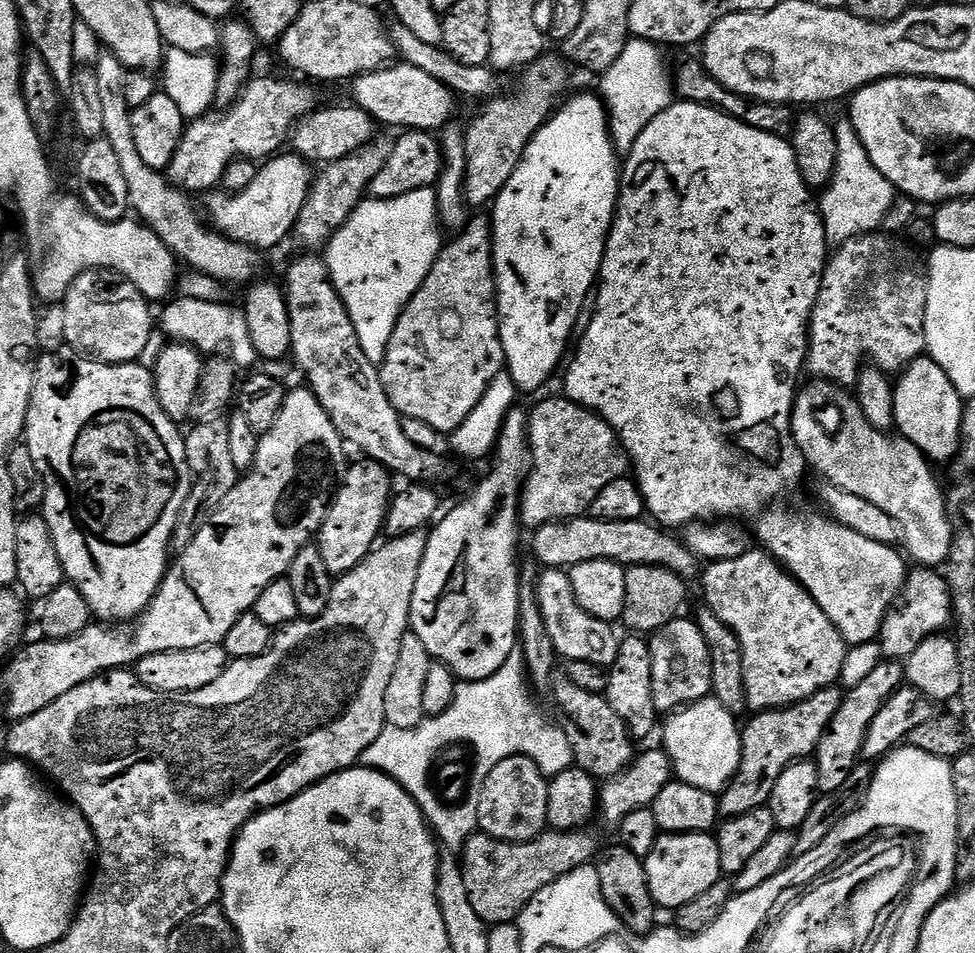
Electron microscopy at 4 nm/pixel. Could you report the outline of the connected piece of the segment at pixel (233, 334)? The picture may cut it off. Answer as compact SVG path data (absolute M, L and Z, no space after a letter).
M186 296L171 299L161 316L158 316L158 326L167 339L175 343L189 344L202 354L227 355L228 359L239 369L250 368L259 361L257 351L250 339L246 316L241 307L224 304L219 300L204 301Z

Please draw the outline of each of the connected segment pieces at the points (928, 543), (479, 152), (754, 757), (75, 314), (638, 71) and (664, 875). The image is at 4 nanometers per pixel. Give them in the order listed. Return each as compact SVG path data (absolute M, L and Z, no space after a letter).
M816 378L799 389L796 403L792 405L792 436L802 450L804 463L812 468L827 483L838 486L842 490L850 490L850 494L858 494L858 498L866 498L866 502L874 502L878 510L886 510L890 518L895 520L897 529L902 533L903 551L916 559L920 566L943 565L951 552L953 528L947 518L947 502L945 489L940 489L936 476L932 473L933 465L927 456L923 456L910 441L903 436L879 432L866 418L851 391L828 378Z
M545 54L538 57L533 63L528 65L519 73L520 85L516 90L503 96L497 94L483 105L484 108L472 120L472 125L464 128L464 141L466 142L466 178L464 179L464 193L468 199L469 209L480 210L485 206L491 205L495 201L496 196L506 186L506 182L510 182L510 178L514 174L514 170L518 170L520 160L524 156L524 151L529 142L534 138L534 134L543 124L548 121L548 117L552 115L557 107L556 99L563 94L568 88L568 71L569 65L566 63L563 55Z
M840 686L823 688L818 694L787 708L755 713L751 717L753 720L743 725L740 734L742 754L738 770L718 796L721 817L750 814L750 810L765 807L774 790L774 782L778 782L782 772L796 761L807 761L815 753L818 742L822 742L822 734L826 734L826 726L834 722L834 714L838 714L838 706L842 706L844 694L845 689Z
M107 270L83 272L70 286L70 290L62 301L64 307L64 340L67 347L101 364L130 364L136 362L142 350L146 347L154 331L154 312L150 309L149 301L134 285L129 284L122 276Z
M629 39L622 54L618 54L618 62L599 77L598 92L608 113L608 129L617 153L627 154L634 142L638 142L638 134L674 103L674 89L669 73L664 73L660 65L660 52L648 40Z
M707 832L662 834L654 842L654 850L650 850L650 854L643 857L643 861L652 901L660 910L675 910L686 906L686 902L694 902L698 894L706 894L710 886L722 879L716 837Z

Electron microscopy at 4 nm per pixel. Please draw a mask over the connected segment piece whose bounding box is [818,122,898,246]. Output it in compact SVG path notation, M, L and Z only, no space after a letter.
M848 122L848 124L840 125L837 123L834 131L838 142L838 162L832 175L832 181L829 182L827 188L823 189L821 196L824 197L819 197L818 207L820 215L824 217L824 229L829 245L839 246L850 242L850 238L875 233L883 225L886 214L898 193L888 179L876 168L876 161L866 150L861 133L857 132L855 123Z

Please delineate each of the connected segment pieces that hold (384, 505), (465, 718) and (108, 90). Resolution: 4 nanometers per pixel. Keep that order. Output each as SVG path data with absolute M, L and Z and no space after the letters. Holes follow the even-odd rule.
M360 458L357 464L347 465L320 531L314 536L315 546L326 561L326 570L330 570L332 577L339 578L354 570L377 547L384 531L388 506L394 495L392 480L393 473L377 460Z
M520 650L512 652L510 654L510 658L506 658L506 662L502 662L502 670L498 670L494 674L490 674L490 678L482 678L481 680L465 680L463 682L457 683L457 685L456 685L456 697L454 698L454 702L450 706L450 710L446 710L446 714L442 714L441 716L427 717L422 721L422 723L420 723L418 726L414 726L410 730L398 730L397 728L390 728L390 727L385 726L385 728L382 730L382 734L378 734L378 738L374 738L374 742L370 742L370 746L366 746L366 750L362 750L362 754L360 755L360 758L359 758L359 763L361 765L363 765L363 767L365 767L365 768L373 768L376 772L382 772L382 773L384 773L385 776L392 777L392 780L394 782L398 782L406 790L406 794L410 794L410 798L414 798L414 802L416 803L416 805L424 812L424 818L428 822L428 827L432 829L437 841L439 841L439 843L441 845L443 845L443 847L445 849L447 849L447 851L449 853L452 853L452 854L459 853L461 851L461 849L463 849L463 846L466 843L466 841L471 836L476 835L476 833L479 829L479 826L480 826L480 823L478 822L478 806L476 805L476 801L475 801L480 796L480 790L479 790L479 787L476 787L476 786L479 786L479 785L483 784L484 779L487 778L488 775L490 774L490 770L494 770L494 766L498 766L498 762L502 762L502 758L510 758L511 756L525 756L526 758L530 758L538 766L538 770L542 770L542 774L544 776L549 777L549 778L557 776L558 774L562 774L562 770L566 770L567 768L573 767L574 761L572 759L572 751L570 750L570 742L566 738L566 734L564 733L563 728L560 727L559 723L556 723L556 722L552 721L552 724L551 724L551 722L548 721L546 717L544 717L543 710L540 709L538 705L536 705L536 700L535 700L534 697L532 697L532 692L534 693L534 688L533 688L533 685L530 683L529 677L526 675L526 669L525 669L525 666L524 666L524 652L520 651ZM451 744L472 744L472 752L473 752L474 755L476 755L476 769L474 769L473 772L472 772L472 769L471 769L471 772L470 772L471 783L472 783L472 780L473 780L473 782L474 782L473 785L476 785L476 786L473 786L473 788L469 787L467 789L466 796L469 796L469 800L466 801L465 804L452 804L452 803L456 803L456 802L446 802L445 797L443 795L441 795L441 793L439 791L437 791L437 789L434 787L434 769L437 767L438 761L441 759L441 757L439 758L440 751L442 751L443 748L450 747Z
M105 51L101 55L100 59L96 61L94 69L98 78L100 101L103 103L103 125L105 126L103 139L108 140L114 146L118 163L122 166L122 174L126 178L126 186L130 190L131 211L147 227L152 228L154 234L158 234L158 238L162 238L162 242L166 242L166 246L176 255L177 261L184 263L185 260L190 266L189 269L195 270L197 273L204 273L206 276L212 276L213 279L224 286L244 283L244 285L247 285L249 282L255 281L261 275L261 253L257 249L251 248L249 244L243 244L237 240L232 240L229 236L223 236L215 227L205 223L202 216L202 221L200 221L199 214L192 209L193 197L181 189L173 188L163 171L146 166L146 162L142 162L142 157L139 156L138 150L134 146L133 109L130 106L130 102L126 102L126 74L129 69L125 68L122 62L118 62L118 58L110 51Z

